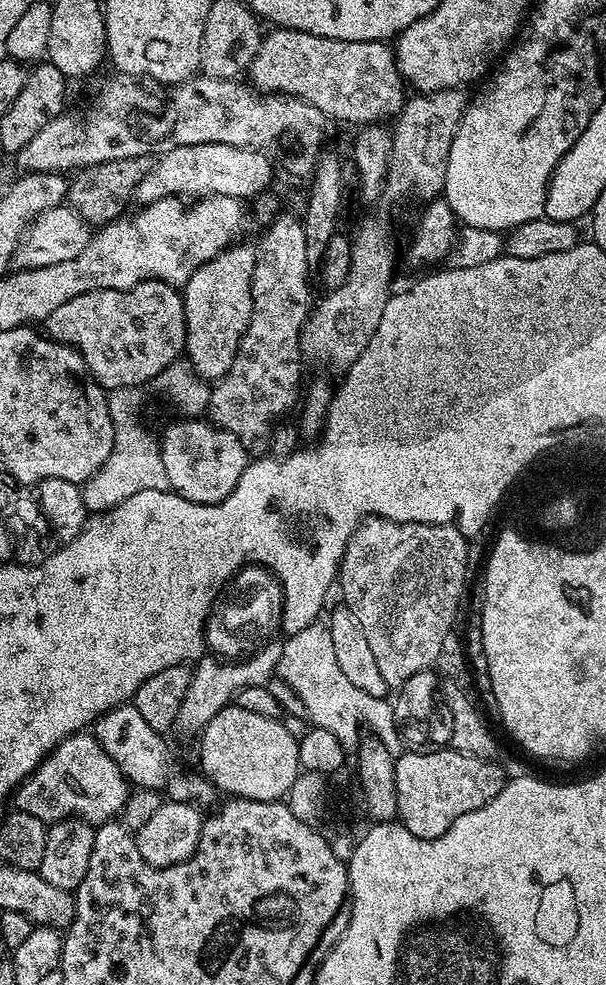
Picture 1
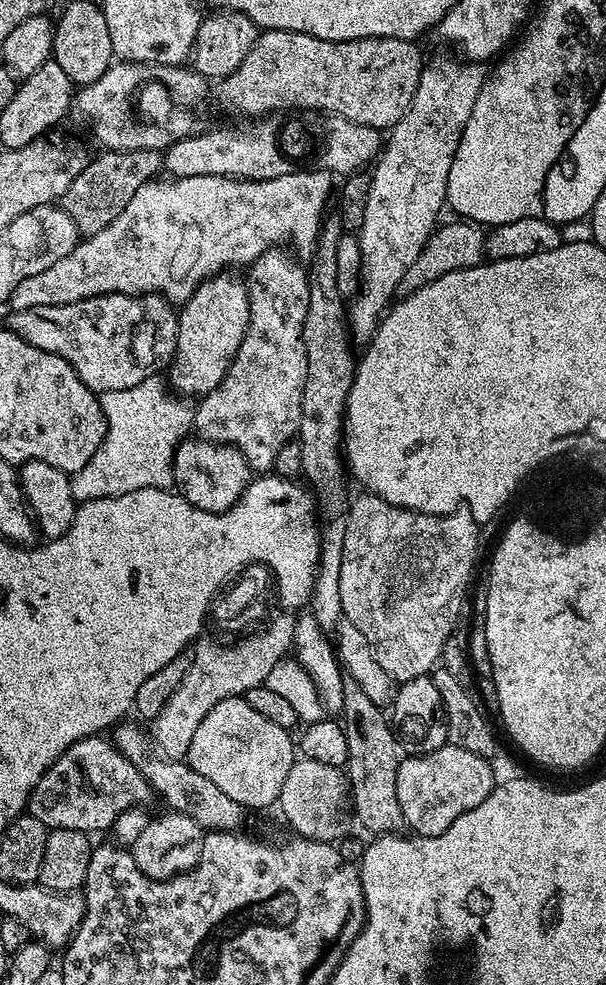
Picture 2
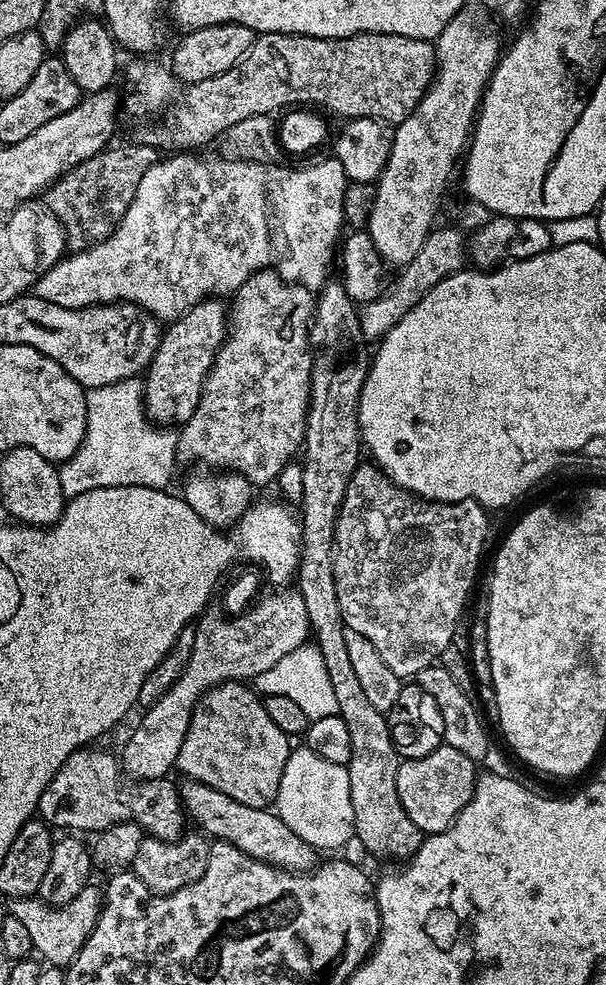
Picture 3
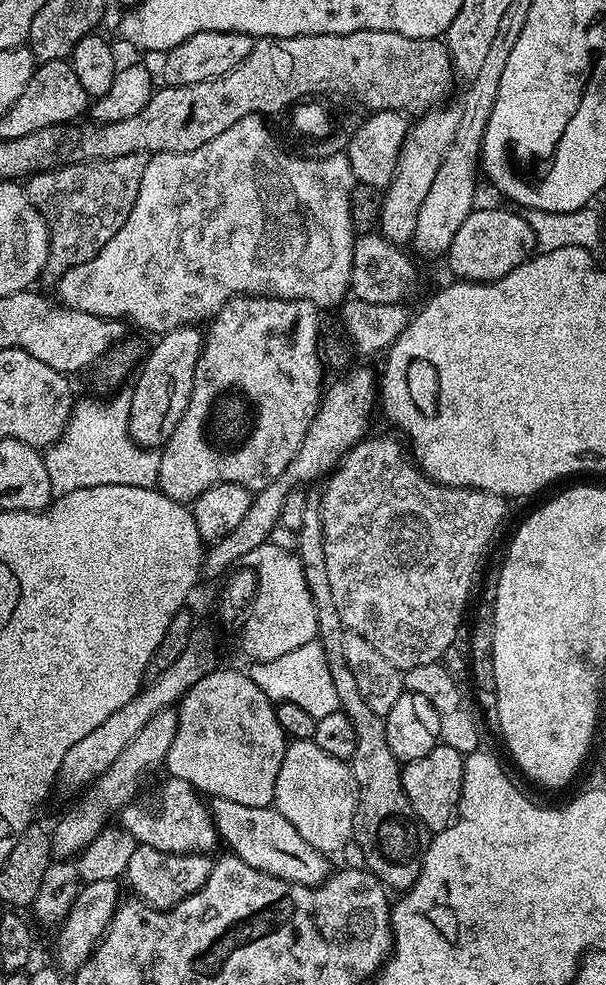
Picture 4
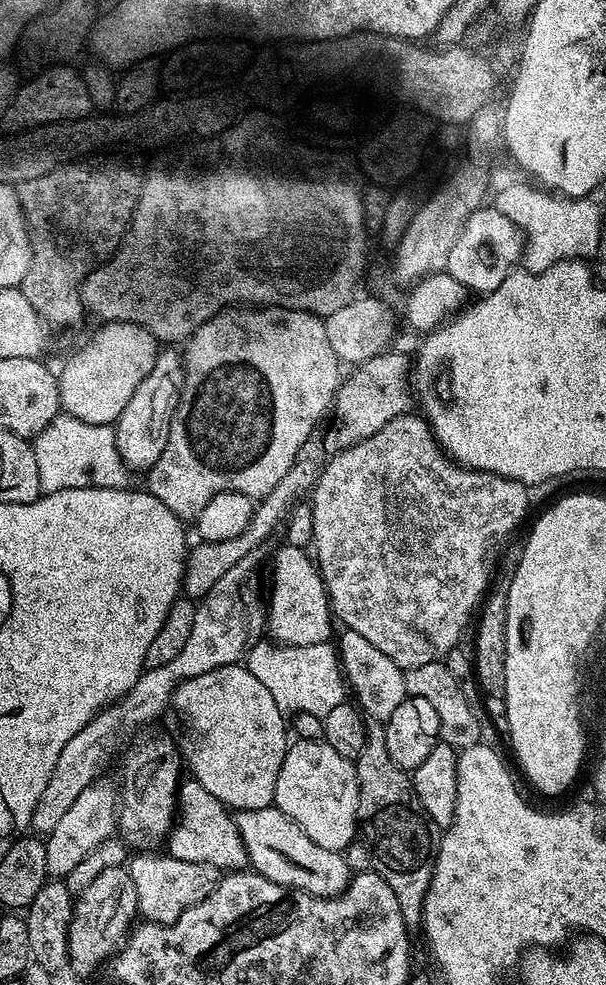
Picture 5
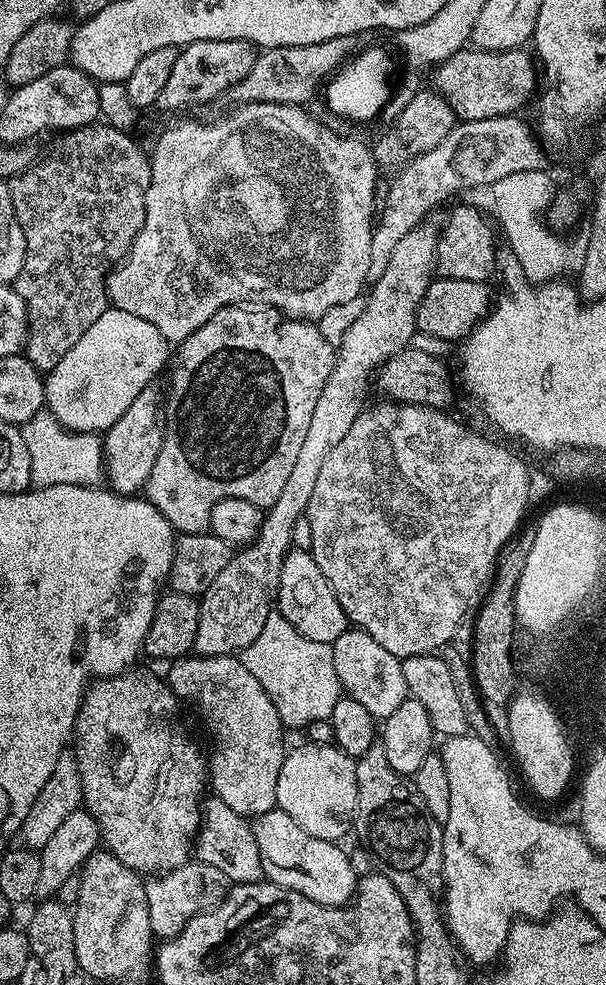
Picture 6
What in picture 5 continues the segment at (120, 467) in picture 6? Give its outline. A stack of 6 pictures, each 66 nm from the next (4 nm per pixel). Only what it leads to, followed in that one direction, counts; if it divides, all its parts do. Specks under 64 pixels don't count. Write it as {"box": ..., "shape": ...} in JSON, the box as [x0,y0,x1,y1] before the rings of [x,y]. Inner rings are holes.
{"box":[114,346,184,470],"shape":[[[164,346],[159,349],[154,358],[154,367],[142,382],[138,382],[138,390],[134,390],[130,402],[126,402],[126,410],[116,419],[114,425],[116,429],[116,445],[118,454],[124,460],[124,465],[130,470],[147,470],[162,458],[162,450],[166,450],[166,438],[170,438],[170,422],[174,418],[174,410],[180,401],[180,391],[184,385],[184,358],[179,351],[175,352],[175,347]]]}

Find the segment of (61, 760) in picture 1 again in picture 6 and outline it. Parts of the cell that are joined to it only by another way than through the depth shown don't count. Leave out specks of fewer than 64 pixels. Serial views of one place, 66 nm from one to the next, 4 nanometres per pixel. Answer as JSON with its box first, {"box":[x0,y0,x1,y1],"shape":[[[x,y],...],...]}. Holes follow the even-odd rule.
{"box":[194,794,264,884],"shape":[[[215,794],[203,801],[200,828],[194,841],[194,856],[201,864],[218,866],[218,870],[222,870],[232,884],[254,884],[264,876],[262,858],[258,854],[258,844],[254,842],[249,817],[230,810],[230,806],[226,806],[226,802]]]}

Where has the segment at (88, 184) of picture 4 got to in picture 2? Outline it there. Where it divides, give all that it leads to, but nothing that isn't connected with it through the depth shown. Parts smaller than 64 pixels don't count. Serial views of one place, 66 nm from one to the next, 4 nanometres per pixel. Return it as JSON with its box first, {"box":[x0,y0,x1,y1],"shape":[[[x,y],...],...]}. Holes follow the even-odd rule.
{"box":[62,148,162,238],"shape":[[[155,148],[125,152],[104,150],[99,154],[101,156],[93,155],[82,174],[70,182],[70,190],[66,190],[62,201],[64,212],[70,214],[70,222],[74,222],[84,238],[96,236],[100,230],[110,226],[110,222],[130,204],[130,198],[134,197],[138,188],[152,180],[162,168],[161,153]]]}

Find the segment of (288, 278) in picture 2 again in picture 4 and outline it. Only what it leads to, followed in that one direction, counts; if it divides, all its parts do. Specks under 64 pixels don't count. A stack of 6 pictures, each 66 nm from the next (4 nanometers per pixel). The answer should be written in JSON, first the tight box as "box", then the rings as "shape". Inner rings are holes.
{"box":[156,296,326,505],"shape":[[[236,296],[222,306],[219,313],[213,316],[206,328],[204,349],[198,358],[198,366],[194,372],[194,390],[190,394],[190,406],[186,414],[178,422],[174,434],[164,443],[160,452],[160,466],[156,479],[159,491],[167,494],[180,504],[191,505],[202,493],[219,484],[237,484],[255,494],[268,488],[290,466],[290,458],[298,454],[298,446],[302,446],[302,438],[306,438],[306,430],[310,430],[310,422],[320,408],[322,393],[326,388],[324,380],[325,365],[322,363],[322,331],[320,332],[320,316],[315,304],[305,300],[279,300],[276,296]]]}

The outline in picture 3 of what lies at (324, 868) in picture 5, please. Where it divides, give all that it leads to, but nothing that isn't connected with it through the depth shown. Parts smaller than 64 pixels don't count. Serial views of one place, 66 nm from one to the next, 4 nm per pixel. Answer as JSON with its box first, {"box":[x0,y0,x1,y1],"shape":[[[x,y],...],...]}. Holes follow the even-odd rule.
{"box":[178,778,318,872],"shape":[[[187,778],[178,784],[180,803],[189,821],[194,820],[199,831],[213,841],[221,840],[227,844],[238,846],[246,854],[264,864],[272,864],[276,868],[285,868],[287,872],[310,872],[318,863],[318,852],[302,838],[298,838],[294,831],[286,826],[282,818],[275,811],[268,808],[242,806],[242,802],[234,802],[222,790],[214,790],[206,786],[206,782],[198,782]]]}

